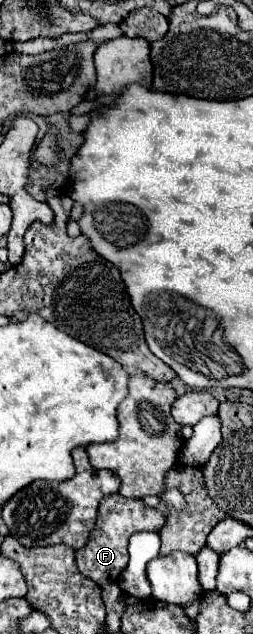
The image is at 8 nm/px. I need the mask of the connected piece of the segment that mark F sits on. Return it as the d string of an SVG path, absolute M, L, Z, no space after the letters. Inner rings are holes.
M108 495L100 501L98 507L98 523L92 531L92 537L88 543L76 551L76 565L78 571L98 583L100 587L104 583L116 583L120 573L128 565L128 539L130 535L144 531L144 529L162 529L166 523L166 515L158 509L146 507L142 499L124 499L122 495Z

